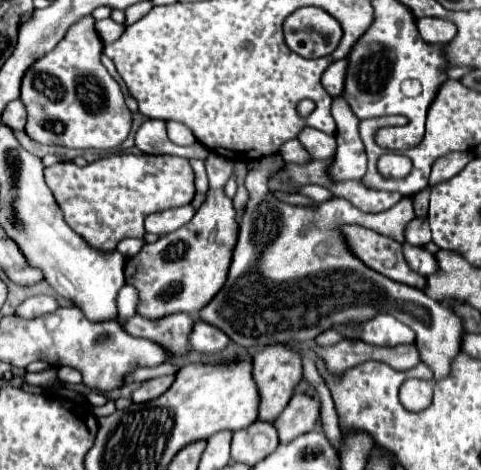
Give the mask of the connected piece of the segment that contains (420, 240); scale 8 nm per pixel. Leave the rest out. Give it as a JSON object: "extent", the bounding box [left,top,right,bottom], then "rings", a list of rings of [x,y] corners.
{"extent":[405,217,431,246],"rings":[[[427,217],[415,218],[407,225],[405,239],[414,246],[425,246],[431,240],[431,230]]]}

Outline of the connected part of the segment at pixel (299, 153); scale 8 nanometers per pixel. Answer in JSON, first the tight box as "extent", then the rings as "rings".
{"extent":[280,139,311,163],"rings":[[[297,139],[287,141],[281,147],[280,154],[285,163],[305,163],[311,159],[311,155],[305,151],[305,147]]]}

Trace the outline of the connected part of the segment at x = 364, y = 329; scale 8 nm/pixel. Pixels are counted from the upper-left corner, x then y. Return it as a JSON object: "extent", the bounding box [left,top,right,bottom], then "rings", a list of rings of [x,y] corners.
{"extent":[357,313,415,347],"rings":[[[379,313],[375,319],[361,325],[357,331],[365,343],[379,347],[395,347],[401,343],[415,343],[415,333],[395,317],[387,313]]]}

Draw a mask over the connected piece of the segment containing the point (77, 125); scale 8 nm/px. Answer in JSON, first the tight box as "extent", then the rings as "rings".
{"extent":[21,17,131,149],"rings":[[[85,17],[77,25],[73,25],[65,39],[43,59],[39,59],[23,77],[21,85],[21,101],[27,107],[27,125],[25,133],[45,145],[63,145],[75,149],[111,149],[121,145],[131,131],[131,111],[125,105],[123,91],[119,83],[111,77],[111,73],[101,63],[103,43],[95,31],[95,19]]]}

